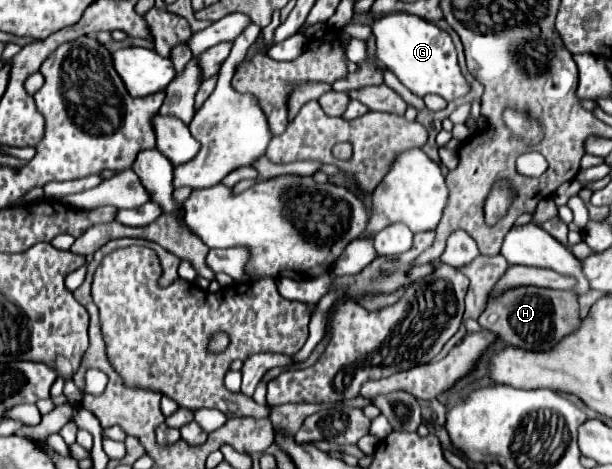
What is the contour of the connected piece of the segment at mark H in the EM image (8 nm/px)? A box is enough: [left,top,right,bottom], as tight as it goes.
[477,286,581,352]

